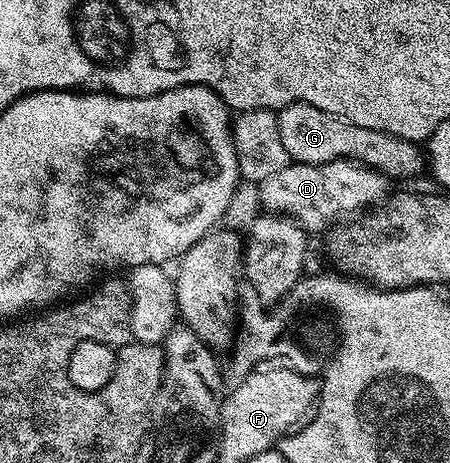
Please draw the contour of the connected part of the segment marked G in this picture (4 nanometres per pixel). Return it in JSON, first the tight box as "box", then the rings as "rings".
{"box":[277,101,424,179],"rings":[[[296,101],[277,110],[280,139],[291,162],[300,165],[323,165],[329,161],[357,161],[374,169],[387,179],[414,177],[424,169],[424,149],[419,142],[400,139],[384,131],[356,127],[342,117],[320,111],[316,107]]]}

